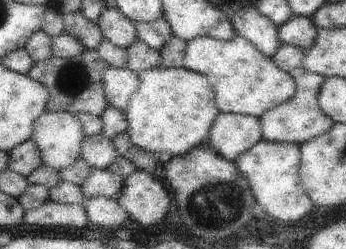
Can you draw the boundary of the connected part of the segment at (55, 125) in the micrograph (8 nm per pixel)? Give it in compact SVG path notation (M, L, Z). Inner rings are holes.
M47 111L35 121L34 127L31 139L38 145L43 164L51 166L59 172L77 162L81 157L81 145L86 135L82 122L76 114L66 111Z

